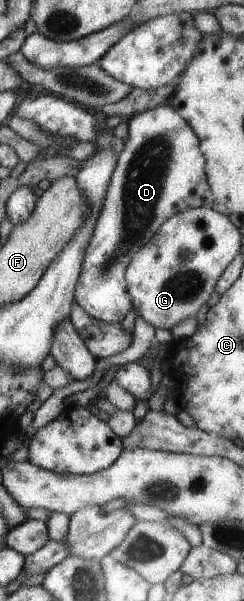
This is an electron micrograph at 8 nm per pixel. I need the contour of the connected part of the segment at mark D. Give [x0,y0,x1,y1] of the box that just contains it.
[73,102,215,323]

